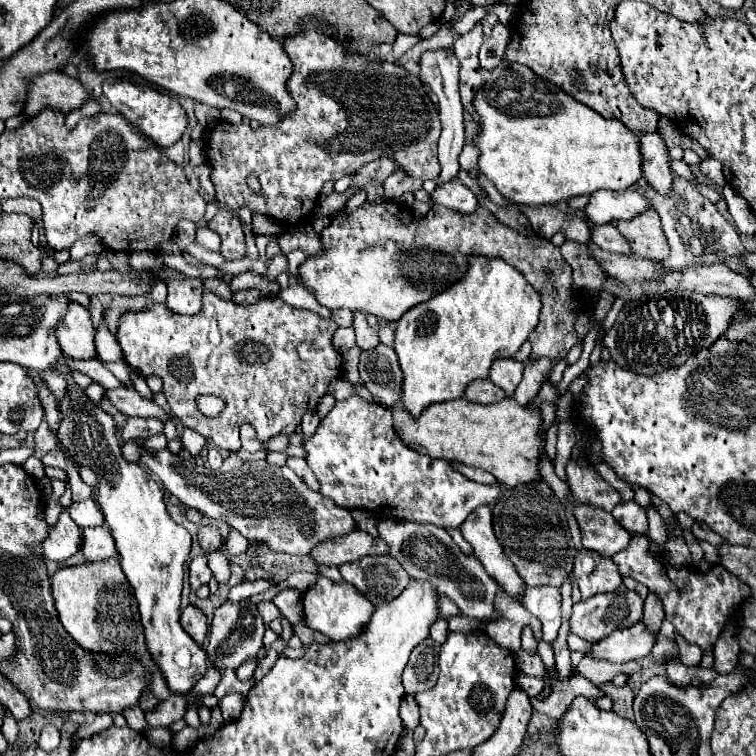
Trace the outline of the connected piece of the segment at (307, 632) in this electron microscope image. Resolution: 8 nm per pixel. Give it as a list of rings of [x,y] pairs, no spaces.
[[[303,623],[293,625],[293,635],[297,635],[303,645],[311,645],[311,643],[315,643],[315,641],[317,641],[317,643],[332,643],[325,635],[317,633],[317,631],[311,631],[311,629],[309,629],[307,625],[303,625]]]

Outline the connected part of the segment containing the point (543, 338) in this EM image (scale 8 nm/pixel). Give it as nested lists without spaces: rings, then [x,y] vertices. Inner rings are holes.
[[[383,201],[381,205],[363,205],[351,213],[339,211],[331,225],[327,225],[321,233],[325,253],[319,257],[309,257],[303,267],[299,269],[301,281],[315,291],[321,305],[327,309],[349,309],[349,311],[363,311],[379,317],[381,321],[397,321],[405,311],[411,307],[429,301],[431,297],[443,293],[453,283],[461,281],[469,267],[469,257],[499,257],[505,263],[513,265],[521,275],[533,285],[533,289],[541,295],[541,315],[539,323],[533,329],[529,341],[533,345],[533,351],[529,355],[529,361],[537,361],[541,357],[547,357],[551,361],[561,361],[569,353],[573,345],[577,345],[581,339],[575,331],[577,317],[585,311],[589,311],[587,305],[583,305],[581,297],[583,291],[573,283],[571,277],[571,265],[561,257],[559,247],[555,247],[549,239],[543,239],[535,233],[523,235],[521,231],[515,231],[503,223],[499,223],[493,213],[485,207],[477,207],[471,215],[459,213],[453,209],[447,209],[443,205],[435,205],[425,217],[415,217],[403,203],[391,203]]]

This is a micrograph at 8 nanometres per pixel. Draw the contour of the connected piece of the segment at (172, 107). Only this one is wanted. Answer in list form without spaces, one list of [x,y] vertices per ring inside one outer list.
[[[105,81],[103,83],[103,95],[117,109],[117,113],[121,113],[131,123],[135,123],[161,149],[171,147],[177,139],[181,139],[181,135],[187,129],[189,119],[187,119],[185,109],[179,105],[177,97],[161,93],[161,91],[153,89],[151,85],[131,83],[131,81]]]

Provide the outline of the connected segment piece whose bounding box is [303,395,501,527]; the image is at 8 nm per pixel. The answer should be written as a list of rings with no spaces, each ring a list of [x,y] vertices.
[[[353,395],[345,401],[337,401],[335,407],[327,413],[327,417],[321,419],[315,435],[303,443],[307,449],[307,463],[311,465],[313,473],[317,475],[321,483],[321,493],[329,499],[335,499],[341,507],[347,509],[369,509],[377,513],[379,517],[395,517],[395,519],[407,519],[417,523],[431,523],[441,527],[461,527],[461,523],[467,519],[471,511],[475,511],[481,505],[491,505],[497,501],[497,495],[501,493],[501,487],[495,485],[483,485],[469,481],[461,473],[457,473],[451,463],[443,459],[427,459],[427,455],[419,455],[417,451],[411,451],[399,435],[393,431],[393,417],[391,409],[377,405],[377,403],[365,403],[359,395]]]

